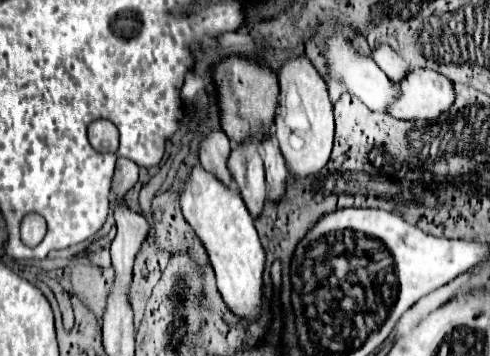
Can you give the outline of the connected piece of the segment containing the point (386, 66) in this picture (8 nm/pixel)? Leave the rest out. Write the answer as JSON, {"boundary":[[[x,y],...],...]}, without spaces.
{"boundary":[[[380,45],[378,49],[372,51],[372,59],[376,61],[376,65],[394,81],[404,79],[410,73],[410,65],[388,45]]]}

